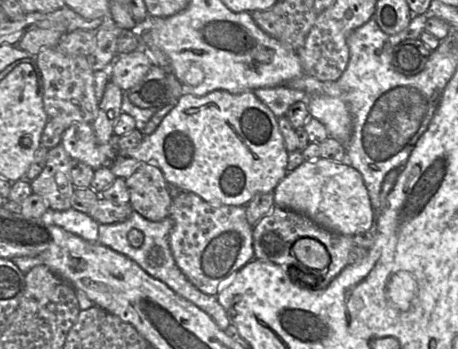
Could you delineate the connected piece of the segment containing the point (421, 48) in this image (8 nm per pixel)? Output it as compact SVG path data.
M408 39L394 48L392 65L397 72L414 76L425 68L431 52L420 39Z

